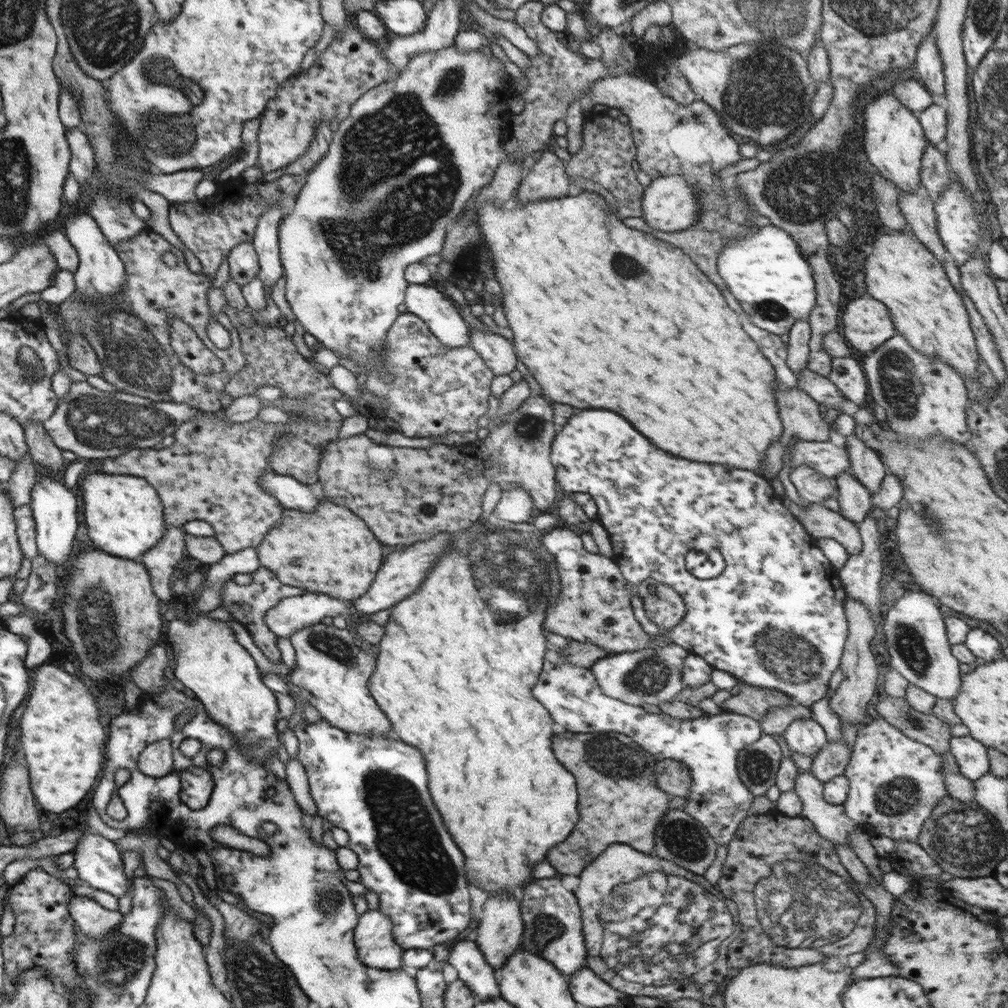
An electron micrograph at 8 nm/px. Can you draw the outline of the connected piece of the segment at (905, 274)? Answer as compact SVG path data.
M895 231L877 235L872 252L863 256L867 294L884 302L894 316L897 332L920 354L952 366L966 380L979 380L976 337L960 294L954 289L938 258L910 234Z

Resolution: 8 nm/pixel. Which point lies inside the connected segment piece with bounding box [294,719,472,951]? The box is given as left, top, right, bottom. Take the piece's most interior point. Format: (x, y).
(376, 789)

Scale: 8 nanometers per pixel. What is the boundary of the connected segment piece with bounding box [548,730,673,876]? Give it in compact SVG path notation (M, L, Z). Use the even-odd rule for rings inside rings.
M557 730L551 746L558 762L562 762L562 766L566 766L566 770L570 770L576 776L580 820L574 832L566 838L566 842L550 850L548 862L561 874L580 876L582 870L592 861L582 858L584 850L590 852L594 859L600 856L600 852L606 850L606 846L618 842L634 847L638 852L653 855L656 824L668 812L669 801L673 797L656 786L654 778L656 757L629 736L615 732L578 734ZM638 774L642 774L642 778L634 778Z

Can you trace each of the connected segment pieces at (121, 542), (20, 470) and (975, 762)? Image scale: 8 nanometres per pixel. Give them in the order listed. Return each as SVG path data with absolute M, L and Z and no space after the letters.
M93 472L83 483L83 514L94 547L119 558L137 561L165 536L164 507L156 488L147 479Z
M27 453L25 458L21 459L21 462L16 466L10 480L4 482L5 491L8 492L9 499L12 499L14 507L29 504L32 501L32 490L38 472Z
M970 735L952 737L949 752L954 755L960 773L970 780L976 781L986 772L991 772L988 763L988 747Z

